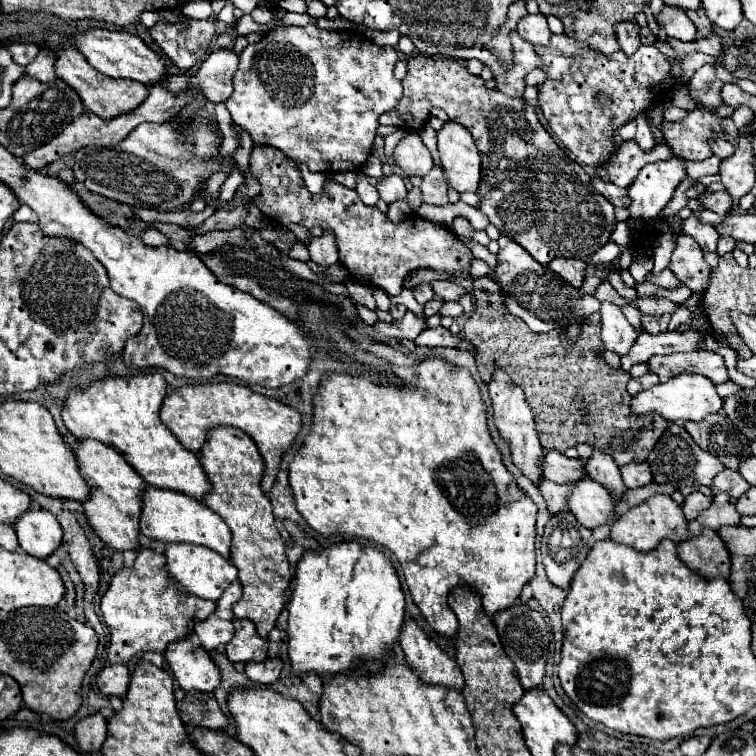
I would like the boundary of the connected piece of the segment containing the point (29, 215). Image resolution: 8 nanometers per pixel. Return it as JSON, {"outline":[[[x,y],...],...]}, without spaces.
{"outline":[[[23,204],[23,206],[13,214],[13,220],[15,220],[15,222],[33,222],[33,224],[37,224],[37,214],[35,214],[27,204]]]}

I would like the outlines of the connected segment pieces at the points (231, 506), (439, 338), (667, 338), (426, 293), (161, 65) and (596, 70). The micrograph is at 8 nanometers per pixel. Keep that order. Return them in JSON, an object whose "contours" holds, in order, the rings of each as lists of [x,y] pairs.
{"contours":[[[[231,426],[211,428],[199,456],[207,478],[211,478],[211,490],[203,496],[203,502],[225,520],[233,536],[231,562],[239,570],[239,582],[243,586],[243,596],[233,606],[233,614],[237,618],[249,618],[257,632],[267,636],[283,608],[283,592],[291,586],[291,572],[285,556],[285,542],[275,524],[269,498],[259,486],[263,458],[255,442],[243,430]]],[[[437,326],[437,328],[429,328],[423,330],[417,340],[417,346],[427,346],[427,348],[437,348],[437,346],[449,346],[449,348],[459,348],[461,346],[461,338],[453,336],[447,328]]],[[[687,328],[683,332],[663,332],[663,334],[647,334],[641,332],[635,340],[629,354],[621,358],[621,368],[629,370],[637,362],[649,362],[651,356],[665,356],[673,352],[691,352],[701,350],[705,334],[697,328]]],[[[421,284],[421,286],[417,286],[417,288],[413,290],[413,294],[415,294],[415,300],[417,300],[419,304],[425,304],[425,302],[433,300],[433,296],[435,296],[429,284]]],[[[89,30],[89,32],[77,34],[73,40],[77,50],[87,58],[87,62],[109,78],[135,80],[145,86],[159,84],[163,82],[163,78],[167,78],[165,60],[159,58],[157,52],[153,52],[139,36],[127,34],[127,32],[115,32],[115,30]]],[[[553,34],[551,44],[535,52],[541,56],[541,68],[547,74],[547,82],[539,86],[537,104],[553,134],[581,164],[607,166],[611,154],[617,152],[613,134],[651,104],[665,100],[665,80],[671,76],[671,62],[655,46],[641,46],[633,58],[627,58],[621,50],[603,56],[591,48],[579,48],[577,40],[567,34]]]]}

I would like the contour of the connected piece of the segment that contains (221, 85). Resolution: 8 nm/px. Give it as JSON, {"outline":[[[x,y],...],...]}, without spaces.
{"outline":[[[219,48],[213,50],[211,56],[203,62],[201,70],[197,72],[197,76],[189,78],[189,76],[169,76],[163,84],[167,86],[167,90],[179,94],[185,88],[197,88],[201,90],[213,104],[225,102],[231,92],[233,92],[233,74],[237,70],[237,54],[231,48]]]}

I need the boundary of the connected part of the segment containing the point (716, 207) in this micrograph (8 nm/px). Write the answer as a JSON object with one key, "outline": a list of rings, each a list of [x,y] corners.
{"outline":[[[725,190],[713,192],[713,194],[709,194],[707,198],[699,196],[699,202],[707,202],[707,210],[717,212],[717,214],[721,214],[721,216],[725,216],[725,214],[729,214],[729,212],[733,210],[733,198],[731,198]]]}

